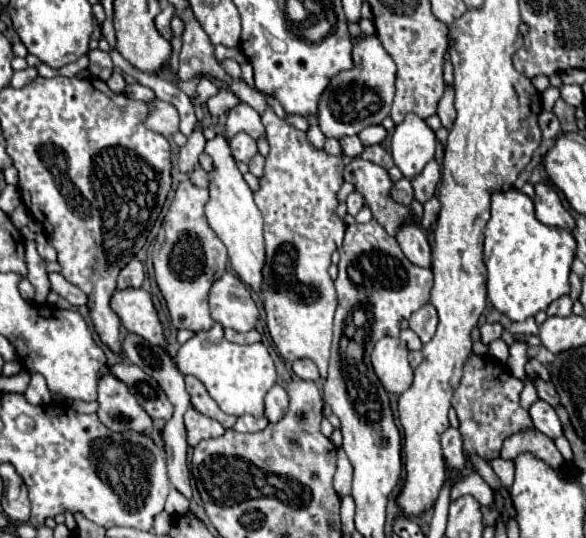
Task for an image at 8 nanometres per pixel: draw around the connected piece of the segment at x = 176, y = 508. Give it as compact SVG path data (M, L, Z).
M170 491L165 503L165 510L171 518L175 518L190 510L190 501L179 491Z

